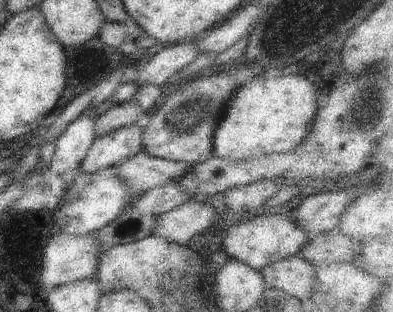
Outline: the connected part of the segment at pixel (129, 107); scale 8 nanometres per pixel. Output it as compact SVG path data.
M134 99L122 104L114 104L108 108L97 120L96 137L103 136L104 133L110 133L118 128L143 123L145 121L145 112Z

